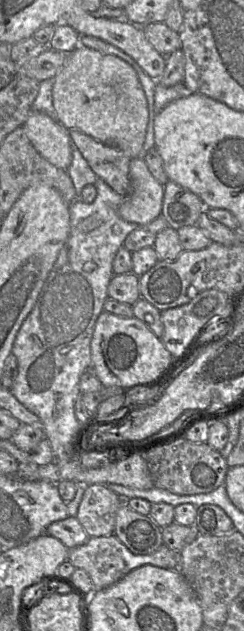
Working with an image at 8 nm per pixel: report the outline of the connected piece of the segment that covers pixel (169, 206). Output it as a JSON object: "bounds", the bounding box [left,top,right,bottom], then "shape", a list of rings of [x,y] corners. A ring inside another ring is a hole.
{"bounds":[161,182,206,230],"shape":[[[175,182],[164,185],[164,199],[161,215],[168,226],[178,230],[184,226],[197,225],[201,213],[206,210],[202,200],[190,190]]]}

